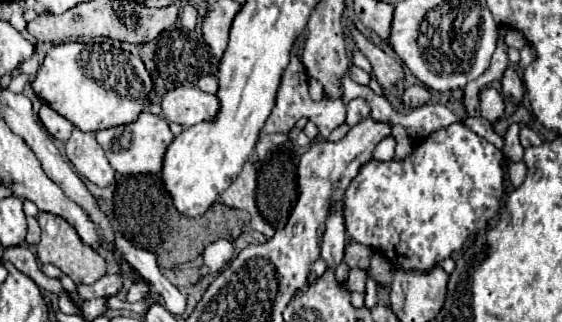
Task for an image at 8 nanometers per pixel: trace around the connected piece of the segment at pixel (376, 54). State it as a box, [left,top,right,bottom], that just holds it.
[352,30,404,88]

